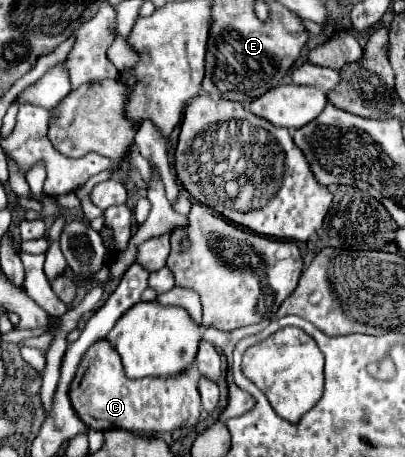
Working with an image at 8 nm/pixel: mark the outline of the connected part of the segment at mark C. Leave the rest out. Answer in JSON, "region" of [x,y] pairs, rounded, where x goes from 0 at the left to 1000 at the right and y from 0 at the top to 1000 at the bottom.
{"region":[[[235,746],[190,803],[190,816],[175,834],[175,886],[200,912],[200,921],[225,939],[323,939],[323,943],[427,943],[442,934],[481,934],[496,912],[496,869],[486,856],[486,834],[496,816],[477,799],[477,807],[457,807],[457,816],[437,816],[437,825],[363,825],[348,834],[328,834],[309,825],[294,772],[269,755],[269,746]]]}

